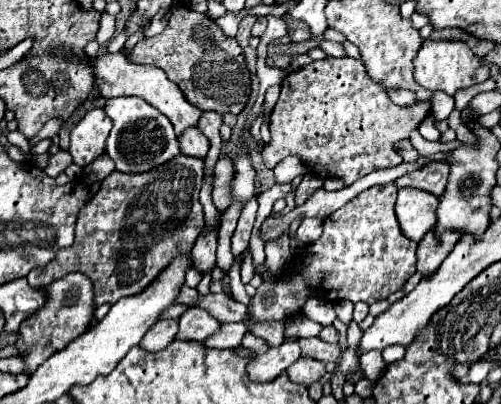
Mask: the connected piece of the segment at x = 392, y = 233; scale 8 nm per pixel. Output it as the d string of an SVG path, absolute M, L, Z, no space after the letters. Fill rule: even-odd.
M395 183L375 185L329 215L323 221L321 237L311 245L305 245L299 257L295 257L297 261L295 267L291 267L291 273L277 281L263 281L247 305L249 317L239 323L223 325L217 335L205 339L207 347L239 347L243 335L249 333L249 325L285 321L301 313L305 301L311 297L327 301L349 299L353 303L363 301L371 305L399 291L403 283L415 273L417 243L403 235L393 209L395 199Z

